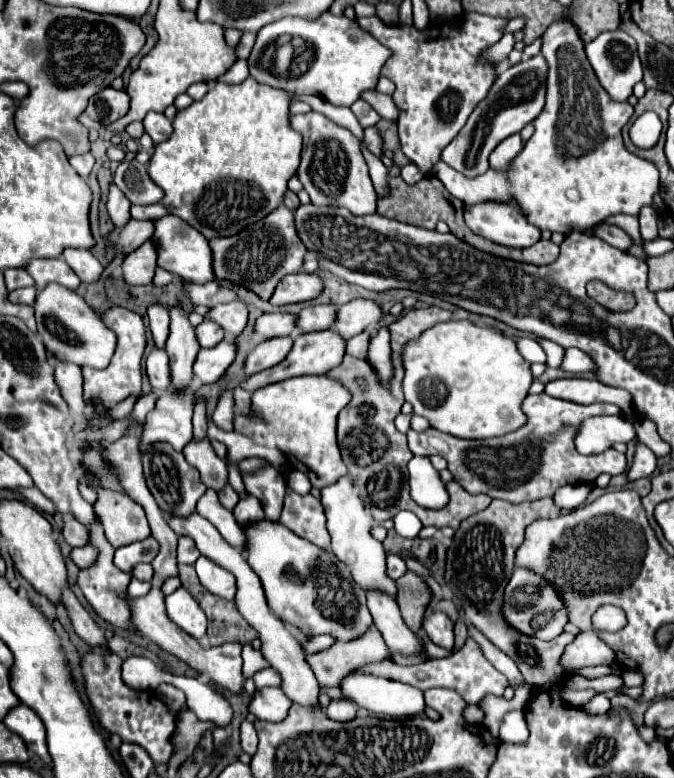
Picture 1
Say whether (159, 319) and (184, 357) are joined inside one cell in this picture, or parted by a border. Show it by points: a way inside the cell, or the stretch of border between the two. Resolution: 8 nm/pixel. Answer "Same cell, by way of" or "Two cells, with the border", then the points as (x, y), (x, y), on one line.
Two cells, with the border (165, 348), (171, 323), (169, 308)

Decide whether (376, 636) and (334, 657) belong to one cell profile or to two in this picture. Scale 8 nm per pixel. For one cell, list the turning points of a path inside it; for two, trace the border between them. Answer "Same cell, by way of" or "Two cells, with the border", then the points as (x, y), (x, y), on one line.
Same cell, by way of (355, 651)

